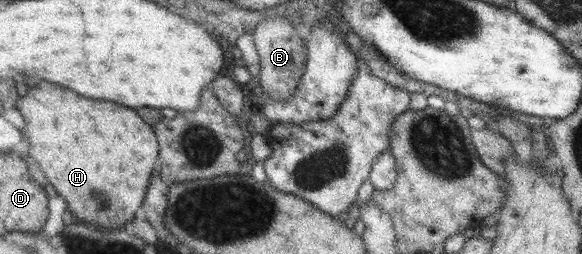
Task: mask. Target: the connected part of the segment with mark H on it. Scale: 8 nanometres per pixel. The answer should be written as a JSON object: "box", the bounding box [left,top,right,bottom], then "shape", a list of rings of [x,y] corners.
{"box":[16,82,159,230],"shape":[[[48,82],[30,88],[22,98],[18,98],[16,108],[22,114],[31,160],[80,222],[106,230],[122,229],[132,221],[144,200],[151,175],[157,172],[159,153],[152,128],[138,118],[134,110],[112,102],[82,98],[76,92]]]}

